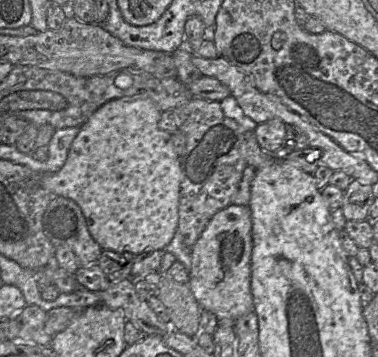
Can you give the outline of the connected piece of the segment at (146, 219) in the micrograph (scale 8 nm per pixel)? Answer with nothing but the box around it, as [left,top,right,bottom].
[41,97,181,255]

